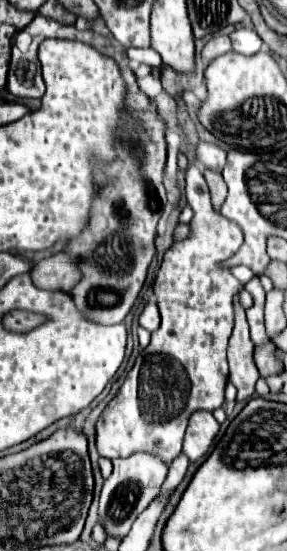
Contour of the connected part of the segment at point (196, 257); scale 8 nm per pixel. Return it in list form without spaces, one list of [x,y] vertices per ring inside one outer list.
[[[190,164],[186,170],[186,200],[194,210],[190,222],[190,236],[186,240],[174,242],[162,260],[162,266],[154,280],[154,296],[158,300],[162,324],[152,332],[150,344],[140,352],[132,370],[126,374],[124,384],[118,388],[116,396],[108,402],[104,412],[96,422],[96,450],[104,458],[128,456],[136,450],[146,450],[162,456],[170,464],[182,452],[182,440],[188,426],[190,414],[196,410],[214,412],[224,402],[224,386],[228,382],[228,360],[226,346],[230,332],[234,328],[234,296],[244,288],[228,268],[220,266],[222,260],[230,258],[242,246],[242,228],[228,220],[212,208],[210,194],[202,170],[198,164]]]

